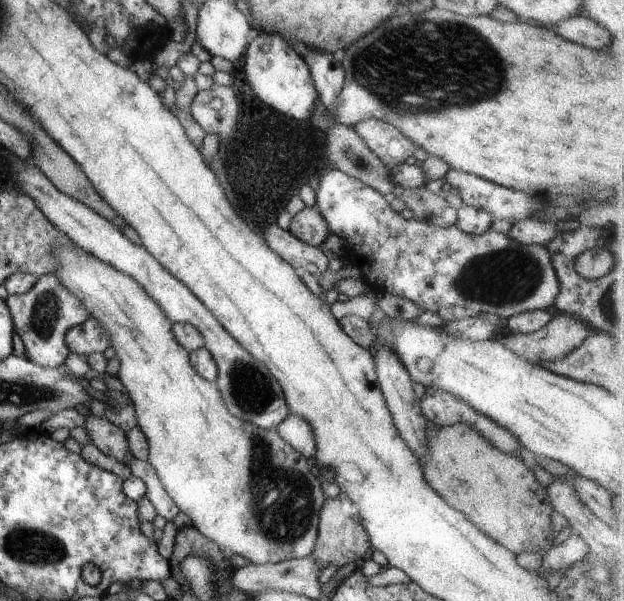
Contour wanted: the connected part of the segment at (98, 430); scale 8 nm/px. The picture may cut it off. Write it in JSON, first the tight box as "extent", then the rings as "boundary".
{"extent":[86,413,134,463],"boundary":[[[86,413],[86,428],[90,435],[90,442],[104,454],[118,460],[121,463],[128,463],[134,456],[130,453],[130,446],[126,433],[106,416],[94,417]]]}

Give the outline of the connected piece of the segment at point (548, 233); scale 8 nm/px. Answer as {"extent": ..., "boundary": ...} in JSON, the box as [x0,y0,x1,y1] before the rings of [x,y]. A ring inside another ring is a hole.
{"extent":[507,219,580,245],"boundary":[[[526,219],[514,223],[507,235],[523,245],[543,245],[549,243],[558,233],[564,231],[573,231],[580,227],[578,220],[541,221],[537,219]]]}

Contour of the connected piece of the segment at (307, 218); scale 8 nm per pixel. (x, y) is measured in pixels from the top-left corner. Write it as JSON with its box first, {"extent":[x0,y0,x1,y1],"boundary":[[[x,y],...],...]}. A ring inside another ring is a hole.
{"extent":[289,206,330,247],"boundary":[[[305,206],[292,217],[289,231],[303,243],[320,247],[330,234],[324,217],[314,207]]]}

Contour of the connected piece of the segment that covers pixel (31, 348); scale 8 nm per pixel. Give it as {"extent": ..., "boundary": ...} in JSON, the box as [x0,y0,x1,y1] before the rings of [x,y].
{"extent":[5,273,91,367],"boundary":[[[52,273],[40,277],[26,294],[9,295],[5,303],[11,312],[15,330],[22,339],[27,358],[43,367],[59,367],[66,362],[71,353],[65,341],[66,333],[91,317],[84,303],[76,299]]]}

